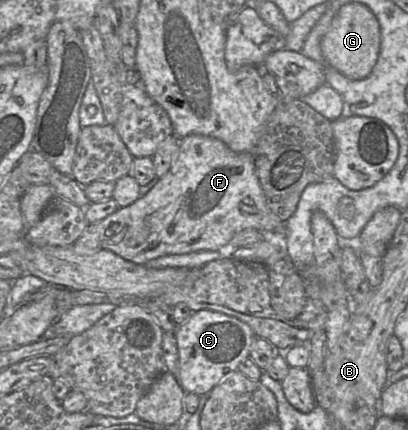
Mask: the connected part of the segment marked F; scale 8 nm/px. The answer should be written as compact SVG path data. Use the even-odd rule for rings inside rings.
M191 134L180 140L171 168L146 195L129 206L119 207L103 220L89 224L74 243L73 250L78 255L110 250L125 260L145 265L150 260L171 254L217 251L235 234L248 228L261 232L284 232L284 223L267 207L256 175L253 153L236 153L217 138Z

